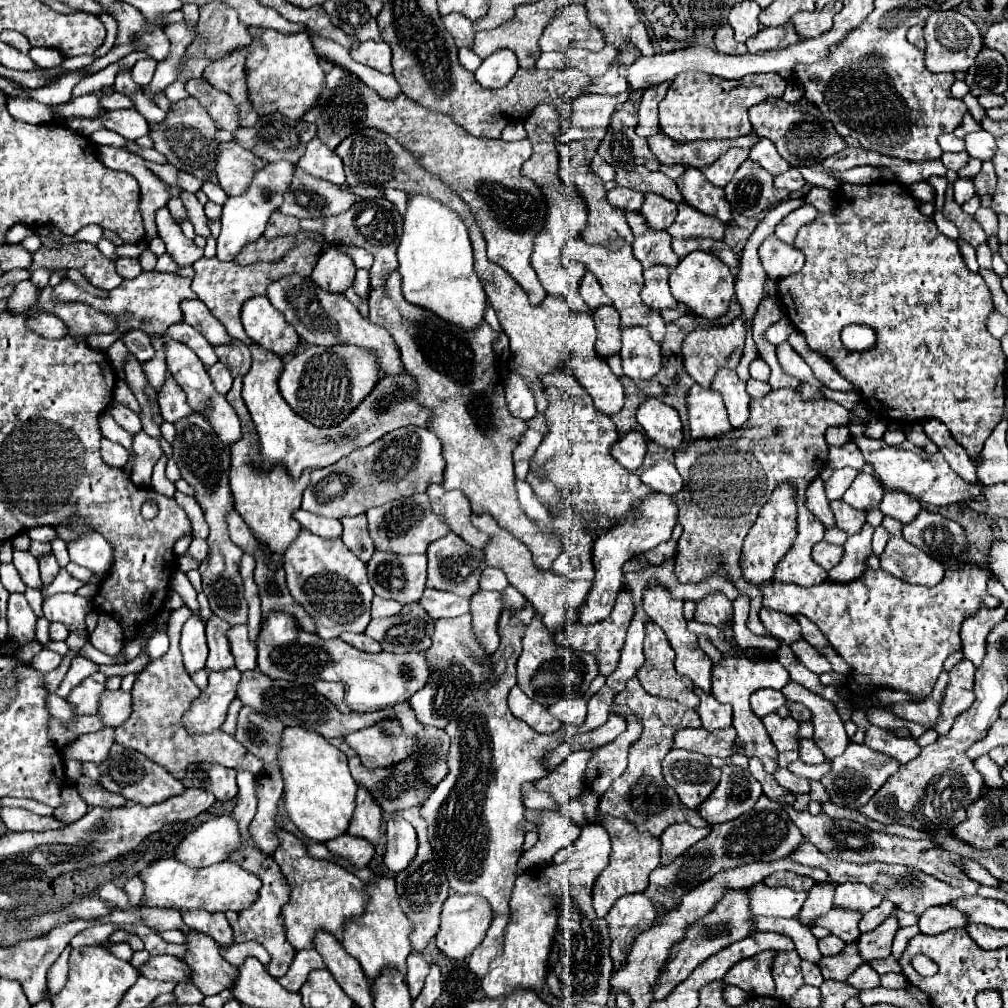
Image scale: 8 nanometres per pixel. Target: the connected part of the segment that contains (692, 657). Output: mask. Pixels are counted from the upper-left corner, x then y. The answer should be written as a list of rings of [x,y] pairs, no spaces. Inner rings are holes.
[[[651,586],[645,590],[645,598],[643,598],[643,608],[647,612],[647,616],[659,624],[663,628],[663,632],[667,634],[667,640],[671,644],[671,648],[675,650],[675,670],[683,676],[687,676],[695,686],[703,688],[705,692],[709,692],[711,688],[711,668],[713,668],[713,662],[711,658],[707,658],[699,644],[697,644],[697,636],[693,632],[687,630],[687,620],[683,618],[683,602],[681,600],[673,600],[671,594],[661,588],[661,586]]]

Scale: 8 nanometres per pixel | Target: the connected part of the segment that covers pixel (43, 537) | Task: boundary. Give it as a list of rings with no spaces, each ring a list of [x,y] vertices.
[[[45,526],[45,528],[29,528],[27,532],[25,532],[31,540],[39,540],[39,542],[51,542],[53,538],[57,538],[55,534],[53,534],[53,528],[51,526]]]

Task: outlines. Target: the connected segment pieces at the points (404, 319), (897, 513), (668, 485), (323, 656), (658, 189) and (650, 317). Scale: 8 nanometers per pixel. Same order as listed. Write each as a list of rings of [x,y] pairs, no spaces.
[[[397,270],[385,278],[383,286],[371,290],[369,320],[389,330],[401,352],[405,370],[417,378],[421,404],[433,410],[429,430],[441,438],[447,462],[443,486],[447,490],[461,490],[469,498],[475,514],[493,516],[501,528],[509,530],[531,550],[539,570],[549,570],[565,538],[557,532],[549,534],[537,528],[517,500],[513,450],[527,430],[527,422],[513,416],[505,406],[503,378],[497,370],[493,350],[501,332],[493,330],[487,322],[481,322],[473,330],[463,330],[407,302],[401,292],[401,276]]]
[[[887,490],[887,492],[883,494],[883,498],[881,498],[879,510],[881,510],[885,516],[897,518],[897,520],[901,520],[903,524],[907,524],[907,522],[911,522],[911,520],[919,514],[921,506],[919,506],[919,502],[917,502],[913,496],[909,496],[907,492]]]
[[[659,460],[655,466],[647,468],[641,474],[641,480],[651,490],[665,492],[669,496],[675,496],[675,494],[679,494],[683,490],[683,482],[681,482],[681,476],[679,476],[677,468],[673,466],[673,462],[667,462],[667,460]]]
[[[271,612],[267,616],[257,638],[257,650],[259,670],[269,678],[283,678],[299,684],[311,684],[317,680],[341,682],[345,686],[345,704],[355,712],[371,712],[405,702],[427,684],[431,674],[427,658],[421,652],[359,652],[357,648],[341,642],[341,638],[323,640],[317,634],[299,630],[295,620],[283,612]]]
[[[637,166],[635,170],[629,172],[627,180],[629,180],[631,188],[643,190],[643,192],[655,192],[655,194],[661,194],[661,196],[673,200],[673,202],[683,202],[679,190],[677,190],[677,184],[659,170],[651,172],[645,166]]]
[[[571,240],[563,254],[571,260],[583,262],[599,280],[603,292],[613,300],[615,308],[621,314],[621,328],[635,328],[641,326],[645,330],[649,330],[651,338],[661,344],[663,336],[665,336],[665,322],[659,310],[649,308],[643,300],[641,300],[641,290],[643,290],[643,266],[637,262],[637,258],[633,256],[633,250],[629,246],[613,246],[613,250],[607,250],[605,246],[589,246],[583,240]]]

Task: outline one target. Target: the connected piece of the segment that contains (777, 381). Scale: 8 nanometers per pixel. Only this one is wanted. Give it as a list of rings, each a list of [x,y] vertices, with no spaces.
[[[777,360],[769,362],[769,366],[771,369],[771,378],[769,378],[771,388],[797,388],[799,386],[800,382],[797,378],[783,374],[781,366]]]

